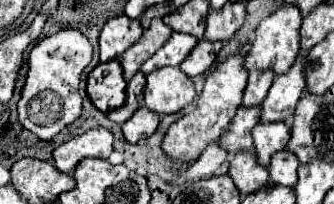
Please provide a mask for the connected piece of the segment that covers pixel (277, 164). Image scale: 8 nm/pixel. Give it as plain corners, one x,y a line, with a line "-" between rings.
280,150
280,154
272,156
272,162
268,166
268,172
270,172
268,186
294,188
298,166
300,166
300,162
296,160
296,156
290,150

